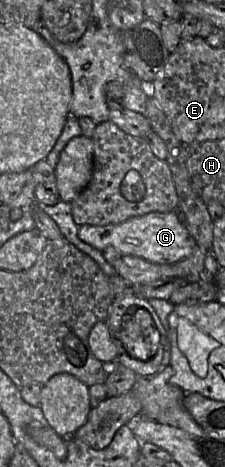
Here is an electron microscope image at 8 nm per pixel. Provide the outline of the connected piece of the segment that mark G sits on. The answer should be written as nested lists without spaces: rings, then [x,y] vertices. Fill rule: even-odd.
[[[177,211],[150,212],[132,217],[119,224],[106,226],[81,225],[78,228],[79,238],[103,251],[108,246],[115,247],[122,255],[132,255],[153,263],[176,263],[189,257],[197,246],[196,241],[179,219]]]

